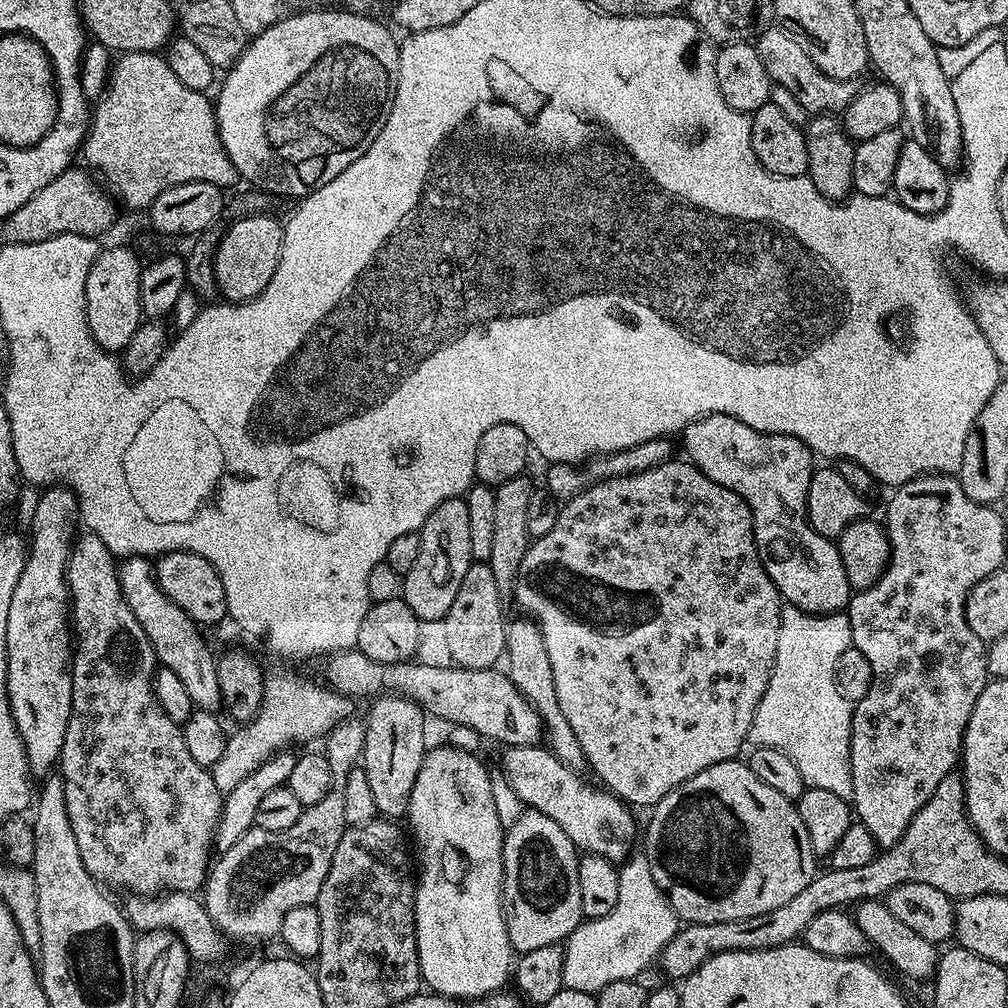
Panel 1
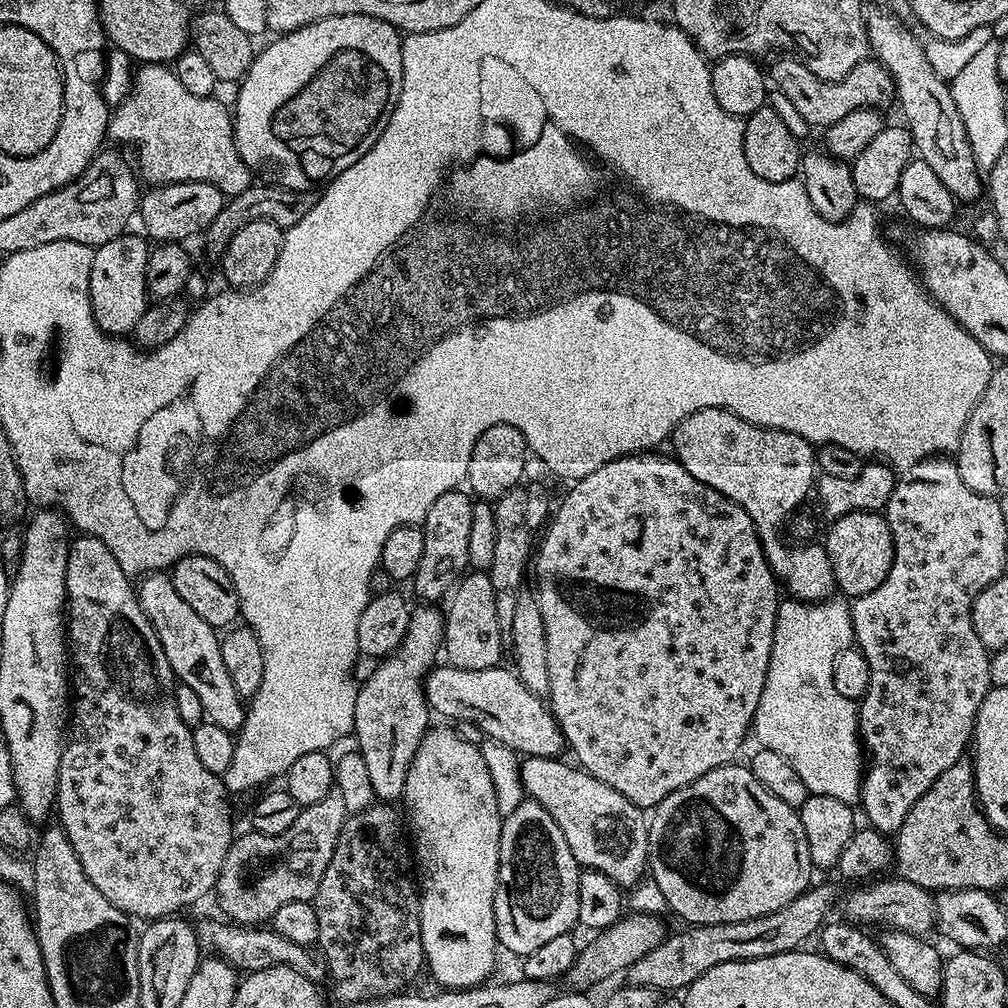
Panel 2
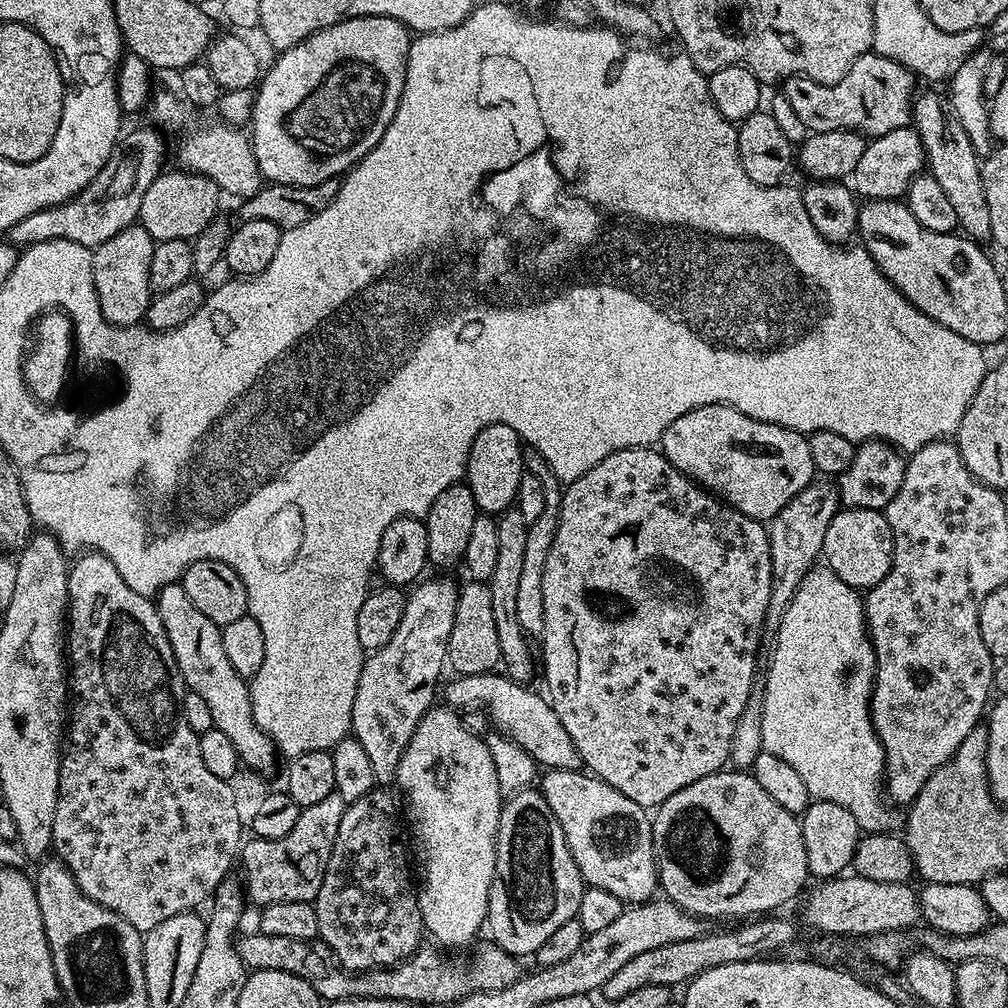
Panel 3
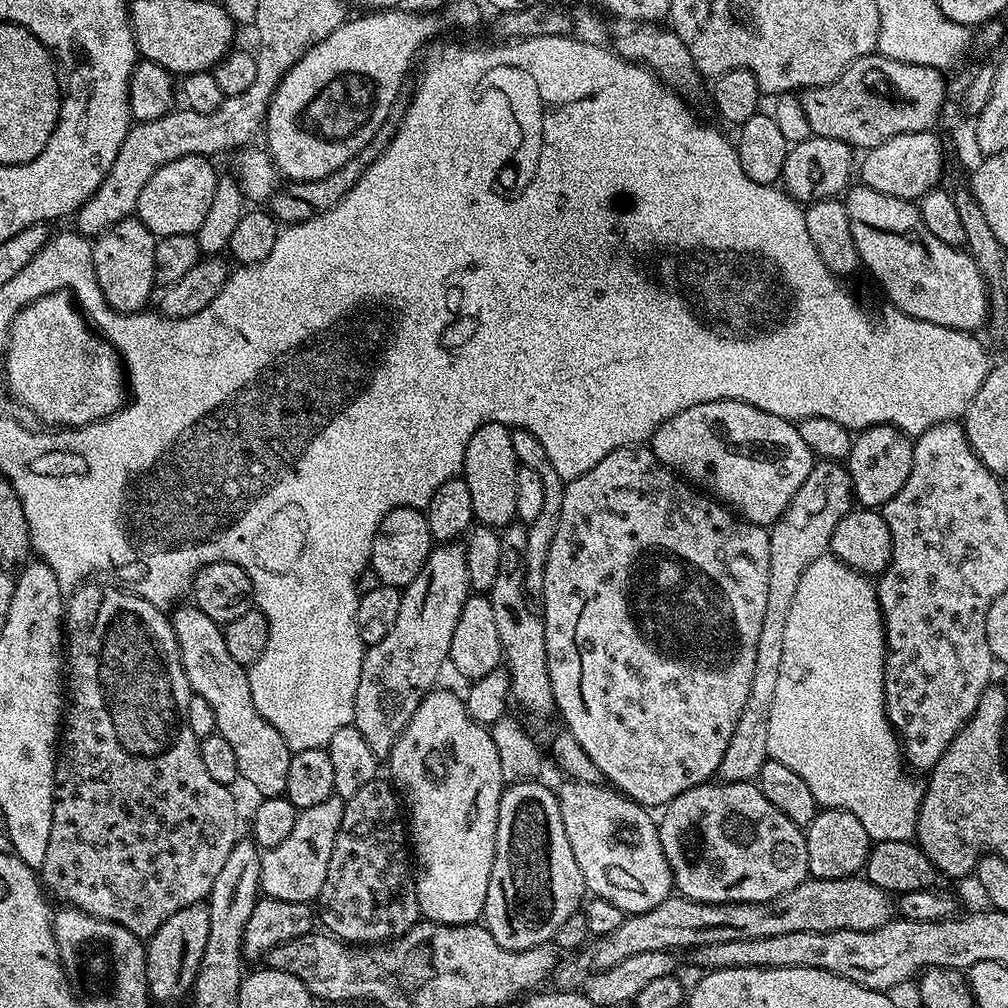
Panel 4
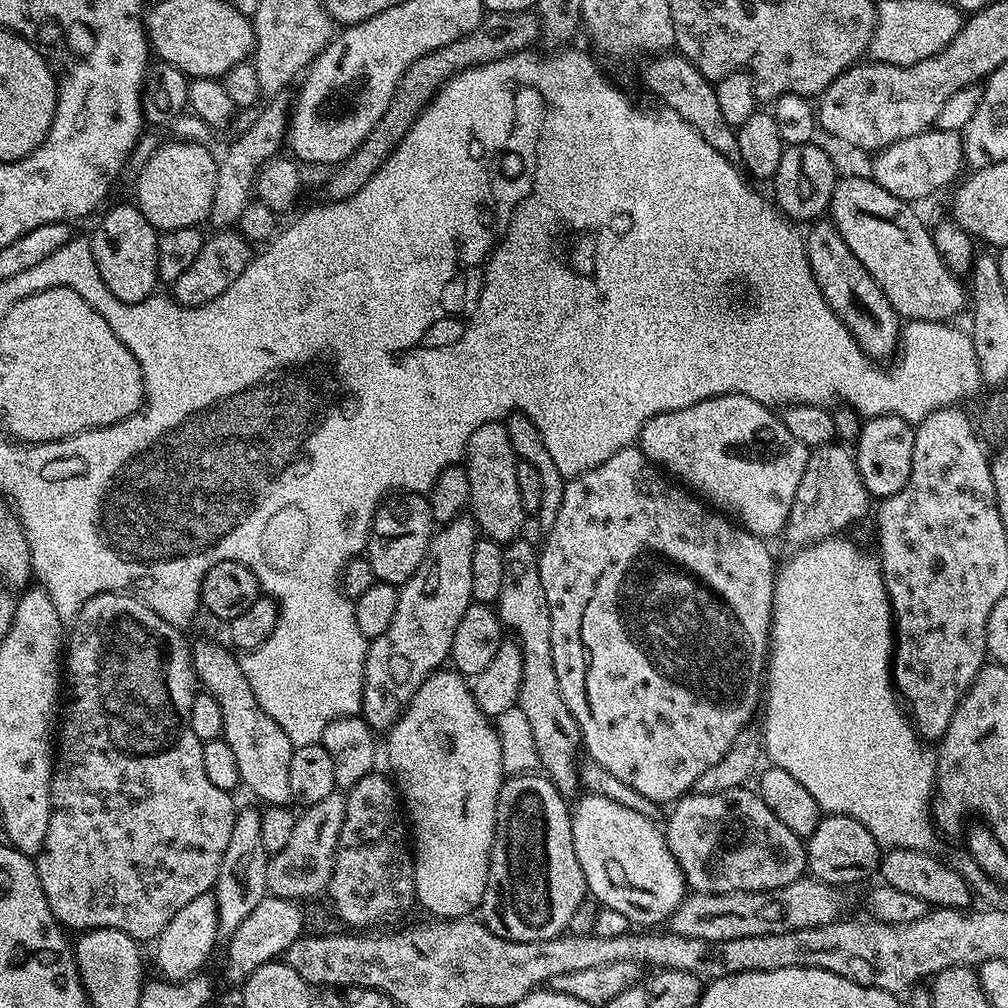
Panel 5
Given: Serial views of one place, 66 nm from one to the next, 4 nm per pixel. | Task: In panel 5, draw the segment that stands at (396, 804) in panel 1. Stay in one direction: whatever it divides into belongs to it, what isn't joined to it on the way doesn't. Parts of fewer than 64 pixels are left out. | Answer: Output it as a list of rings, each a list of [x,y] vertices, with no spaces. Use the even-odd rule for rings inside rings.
[[[471,515],[455,516],[449,524],[437,527],[432,534],[430,546],[426,546],[426,554],[414,570],[407,582],[399,585],[398,610],[394,610],[394,618],[390,622],[386,634],[371,641],[368,646],[368,657],[364,663],[364,697],[360,707],[364,721],[377,734],[387,733],[389,728],[398,722],[398,718],[408,708],[408,703],[418,694],[418,686],[426,682],[426,678],[441,667],[440,664],[452,654],[454,630],[458,630],[458,622],[462,614],[472,603],[472,587],[470,586],[470,569],[474,558],[474,546],[478,539],[478,529]]]

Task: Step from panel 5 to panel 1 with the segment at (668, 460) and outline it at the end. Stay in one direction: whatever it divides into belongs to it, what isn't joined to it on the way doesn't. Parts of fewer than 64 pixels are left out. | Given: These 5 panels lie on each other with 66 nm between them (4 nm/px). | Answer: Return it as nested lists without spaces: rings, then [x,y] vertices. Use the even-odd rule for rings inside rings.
[[[713,412],[687,424],[682,439],[684,448],[688,451],[687,459],[694,467],[702,470],[702,474],[706,474],[710,482],[718,482],[718,486],[734,490],[734,494],[738,494],[742,502],[746,502],[752,515],[752,533],[760,561],[766,574],[770,574],[770,582],[774,582],[779,590],[781,601],[785,605],[807,612],[809,616],[843,613],[854,589],[848,584],[839,550],[829,537],[818,534],[808,524],[806,494],[814,471],[814,456],[808,447],[793,436],[759,432],[746,426],[746,422],[738,422],[738,418]]]

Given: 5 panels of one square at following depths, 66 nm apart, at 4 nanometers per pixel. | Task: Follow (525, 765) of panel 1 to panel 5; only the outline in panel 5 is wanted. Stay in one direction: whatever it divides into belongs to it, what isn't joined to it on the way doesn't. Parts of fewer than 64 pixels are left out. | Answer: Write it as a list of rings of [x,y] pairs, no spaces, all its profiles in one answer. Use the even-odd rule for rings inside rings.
[[[584,794],[576,802],[570,808],[574,854],[578,858],[578,866],[582,866],[584,883],[591,899],[605,908],[618,910],[618,914],[626,914],[626,918],[636,926],[658,926],[666,922],[684,900],[686,881],[674,854],[670,854],[663,831],[655,828],[649,817],[638,814],[638,810],[618,806],[618,802],[610,802],[610,798]]]

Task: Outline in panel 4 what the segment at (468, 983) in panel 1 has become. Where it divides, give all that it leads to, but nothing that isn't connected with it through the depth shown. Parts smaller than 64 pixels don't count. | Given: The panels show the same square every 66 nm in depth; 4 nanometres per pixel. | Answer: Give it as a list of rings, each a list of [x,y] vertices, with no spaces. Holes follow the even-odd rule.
[[[433,690],[428,693],[414,710],[414,718],[403,730],[399,738],[394,742],[392,753],[386,758],[386,764],[392,771],[391,783],[394,785],[399,799],[402,801],[403,811],[406,813],[406,831],[414,845],[414,875],[416,878],[416,897],[420,903],[420,911],[423,919],[435,920],[438,924],[475,924],[484,915],[484,903],[486,902],[486,886],[490,886],[490,870],[494,866],[494,850],[496,849],[496,831],[498,830],[498,806],[500,795],[505,790],[506,783],[502,776],[501,763],[498,760],[497,747],[492,741],[492,733],[485,725],[480,724],[474,718],[470,718],[468,708],[463,699],[452,692],[440,692]]]

